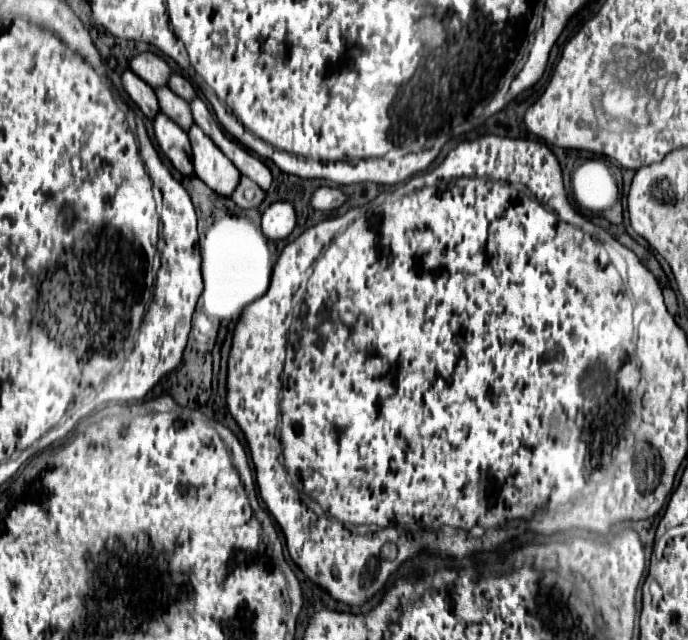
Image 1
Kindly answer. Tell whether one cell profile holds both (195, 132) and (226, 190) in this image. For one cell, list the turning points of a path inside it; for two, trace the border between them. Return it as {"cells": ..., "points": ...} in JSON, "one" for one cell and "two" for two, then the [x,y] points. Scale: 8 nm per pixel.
{"cells":"one","points":[[220,161]]}

